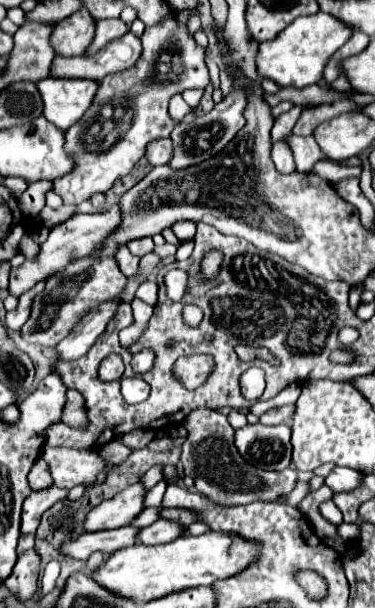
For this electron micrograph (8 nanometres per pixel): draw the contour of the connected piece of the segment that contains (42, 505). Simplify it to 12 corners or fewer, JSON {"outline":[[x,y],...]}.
{"outline":[[56,484],[34,490],[22,506],[22,532],[34,534],[40,516],[68,488]]}

